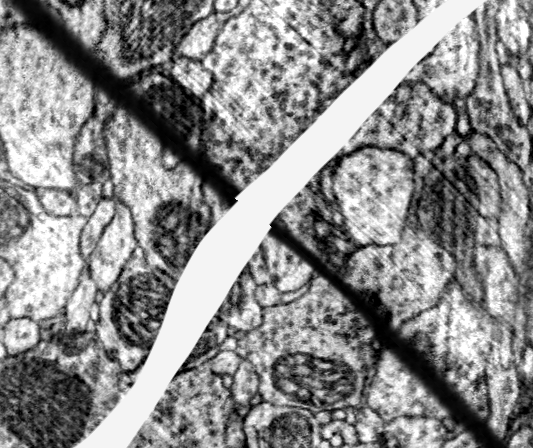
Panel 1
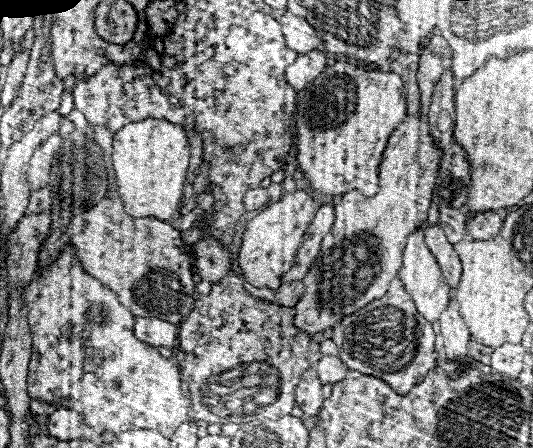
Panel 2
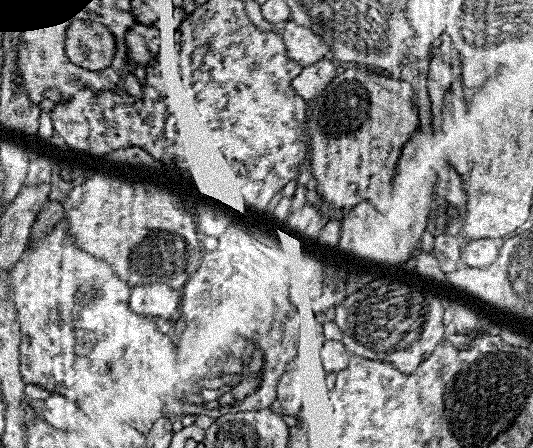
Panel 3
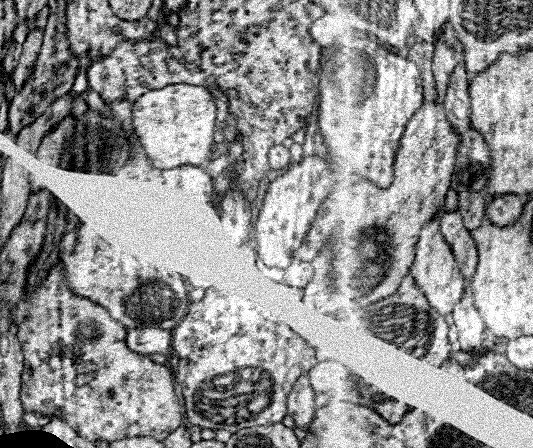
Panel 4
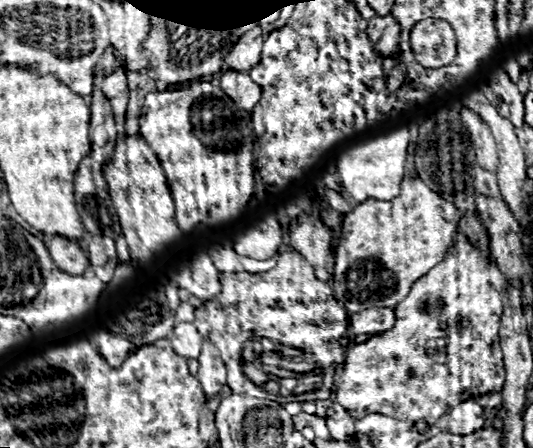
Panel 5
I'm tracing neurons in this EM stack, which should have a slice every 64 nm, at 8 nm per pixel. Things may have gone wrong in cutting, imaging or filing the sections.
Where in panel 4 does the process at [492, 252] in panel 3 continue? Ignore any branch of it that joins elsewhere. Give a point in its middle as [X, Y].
[503, 211]

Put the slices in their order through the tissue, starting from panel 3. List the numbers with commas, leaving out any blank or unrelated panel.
3, 5, 2, 1, 4

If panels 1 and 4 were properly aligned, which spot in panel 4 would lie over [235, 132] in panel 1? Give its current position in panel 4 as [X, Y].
[283, 83]

